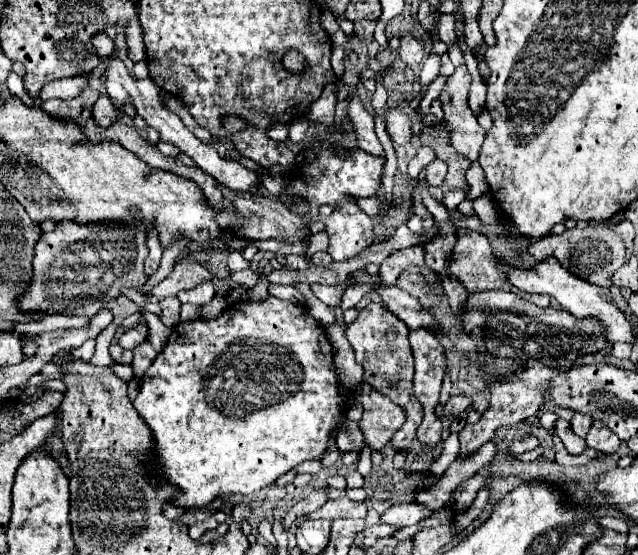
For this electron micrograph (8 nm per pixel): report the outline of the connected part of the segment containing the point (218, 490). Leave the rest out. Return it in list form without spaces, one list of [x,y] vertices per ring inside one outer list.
[[[270,296],[264,302],[242,300],[242,302],[226,308],[222,312],[222,316],[218,316],[216,320],[200,320],[198,318],[198,320],[192,320],[192,322],[180,322],[172,330],[164,350],[154,358],[154,364],[142,376],[140,392],[132,402],[136,412],[140,414],[140,418],[148,424],[148,428],[152,432],[152,438],[154,438],[154,448],[152,448],[154,464],[152,464],[150,470],[140,468],[140,476],[150,480],[150,484],[158,484],[158,482],[174,484],[180,492],[170,498],[170,504],[174,504],[178,508],[184,508],[184,510],[206,508],[216,498],[224,498],[224,496],[230,496],[230,494],[252,494],[256,490],[264,488],[264,486],[270,486],[282,474],[296,468],[298,464],[302,464],[306,460],[322,458],[326,454],[328,436],[330,436],[332,428],[336,426],[338,418],[342,416],[342,402],[346,402],[346,398],[342,398],[338,388],[340,388],[340,384],[336,380],[336,368],[334,368],[334,360],[332,360],[332,346],[330,346],[330,342],[324,334],[324,328],[310,316],[306,306],[292,304],[288,300],[280,300],[280,298]]]

